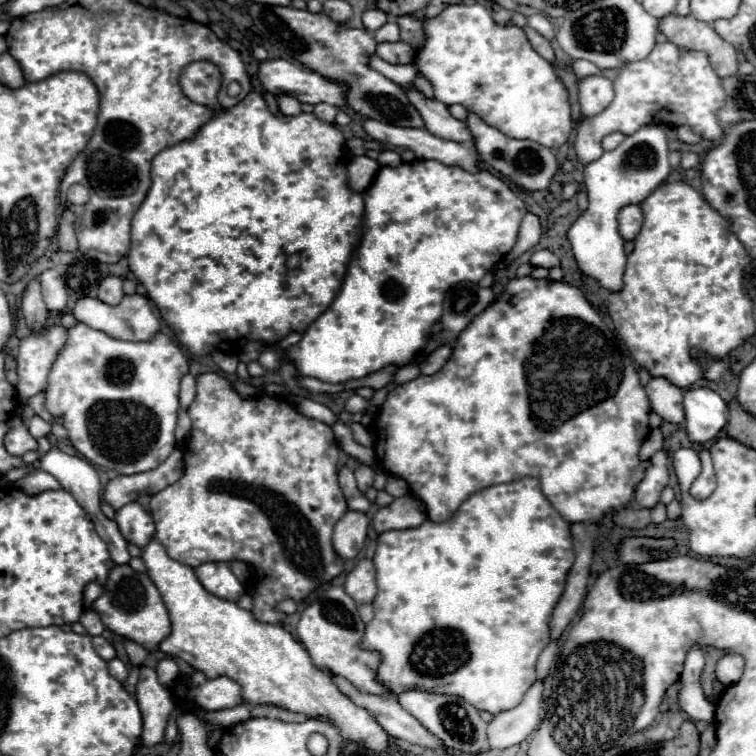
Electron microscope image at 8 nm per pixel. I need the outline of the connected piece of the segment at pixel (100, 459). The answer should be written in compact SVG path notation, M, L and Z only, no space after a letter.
M77 324L73 328L69 328L69 340L67 346L63 348L63 352L59 354L59 358L53 364L53 370L49 374L49 388L45 392L45 408L51 412L51 416L63 416L63 426L69 430L69 440L71 444L77 448L79 454L83 454L91 464L95 466L103 466L107 470L117 470L119 474L139 474L139 472L147 472L155 466L159 466L177 446L175 442L175 424L177 424L177 408L179 408L179 380L183 374L189 372L189 364L187 364L187 356L185 352L165 334L155 334L155 338L151 342L125 342L125 340L117 340L107 336L105 332L93 330L85 324Z

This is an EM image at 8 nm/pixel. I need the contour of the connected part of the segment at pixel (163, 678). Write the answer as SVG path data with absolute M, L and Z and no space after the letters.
M161 660L157 664L155 672L157 672L157 678L159 678L159 682L163 686L171 686L179 676L179 668L177 668L177 664L173 660Z

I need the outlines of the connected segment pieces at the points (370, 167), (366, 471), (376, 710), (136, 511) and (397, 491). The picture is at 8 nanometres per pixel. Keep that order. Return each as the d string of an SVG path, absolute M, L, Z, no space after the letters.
M357 156L351 160L351 164L347 166L347 176L349 176L349 186L355 190L355 192L363 192L373 176L377 174L379 170L379 164L367 156Z
M361 464L361 466L355 470L355 478L357 478L357 486L359 486L359 490L361 490L363 494L367 492L367 488L373 486L373 470L371 470L369 466L365 466L365 464Z
M327 672L333 682L337 684L337 688L347 694L347 698L351 698L351 702L355 702L357 706L369 710L369 714L375 718L375 722L389 734L395 738L403 738L415 744L421 744L425 748L445 748L433 734L429 734L407 710L403 710L399 706L399 702L395 698L387 698L387 696L375 696L375 694L363 694L359 692L351 682L347 682L343 676L335 676L331 672Z
M129 502L123 508L119 508L115 512L115 522L117 526L121 526L119 530L123 538L139 548L145 546L155 534L155 524L139 502Z
M387 476L387 482L385 482L385 490L393 496L393 498L399 498L399 496L405 496L409 490L407 490L407 484L401 480L401 478L395 478L395 476Z

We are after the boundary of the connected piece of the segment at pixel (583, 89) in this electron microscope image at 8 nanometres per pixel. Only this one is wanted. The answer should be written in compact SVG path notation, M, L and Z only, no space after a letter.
M587 76L579 80L579 104L583 116L603 112L613 100L613 82L605 76Z

